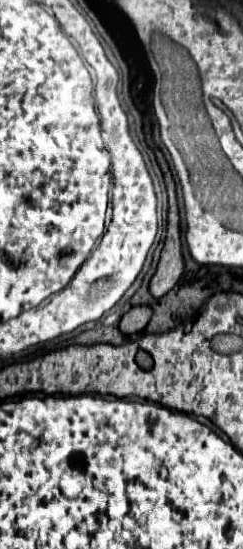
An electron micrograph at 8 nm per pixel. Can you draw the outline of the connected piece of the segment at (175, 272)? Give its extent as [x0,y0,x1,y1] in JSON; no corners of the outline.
[149,179,185,298]

